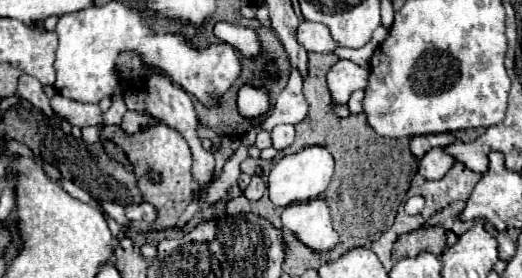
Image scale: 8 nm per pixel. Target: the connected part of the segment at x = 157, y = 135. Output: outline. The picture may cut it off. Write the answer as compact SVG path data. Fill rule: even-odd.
M158 123L156 127L150 127L136 135L126 135L116 125L104 125L100 129L100 139L108 139L124 149L128 161L134 167L134 175L138 179L138 189L142 191L144 201L152 203L156 209L156 219L154 219L152 227L158 231L176 227L178 217L184 213L184 209L192 201L192 193L198 187L196 179L190 173L192 153L190 153L186 139L182 139L182 135L178 131L170 129L164 123Z

